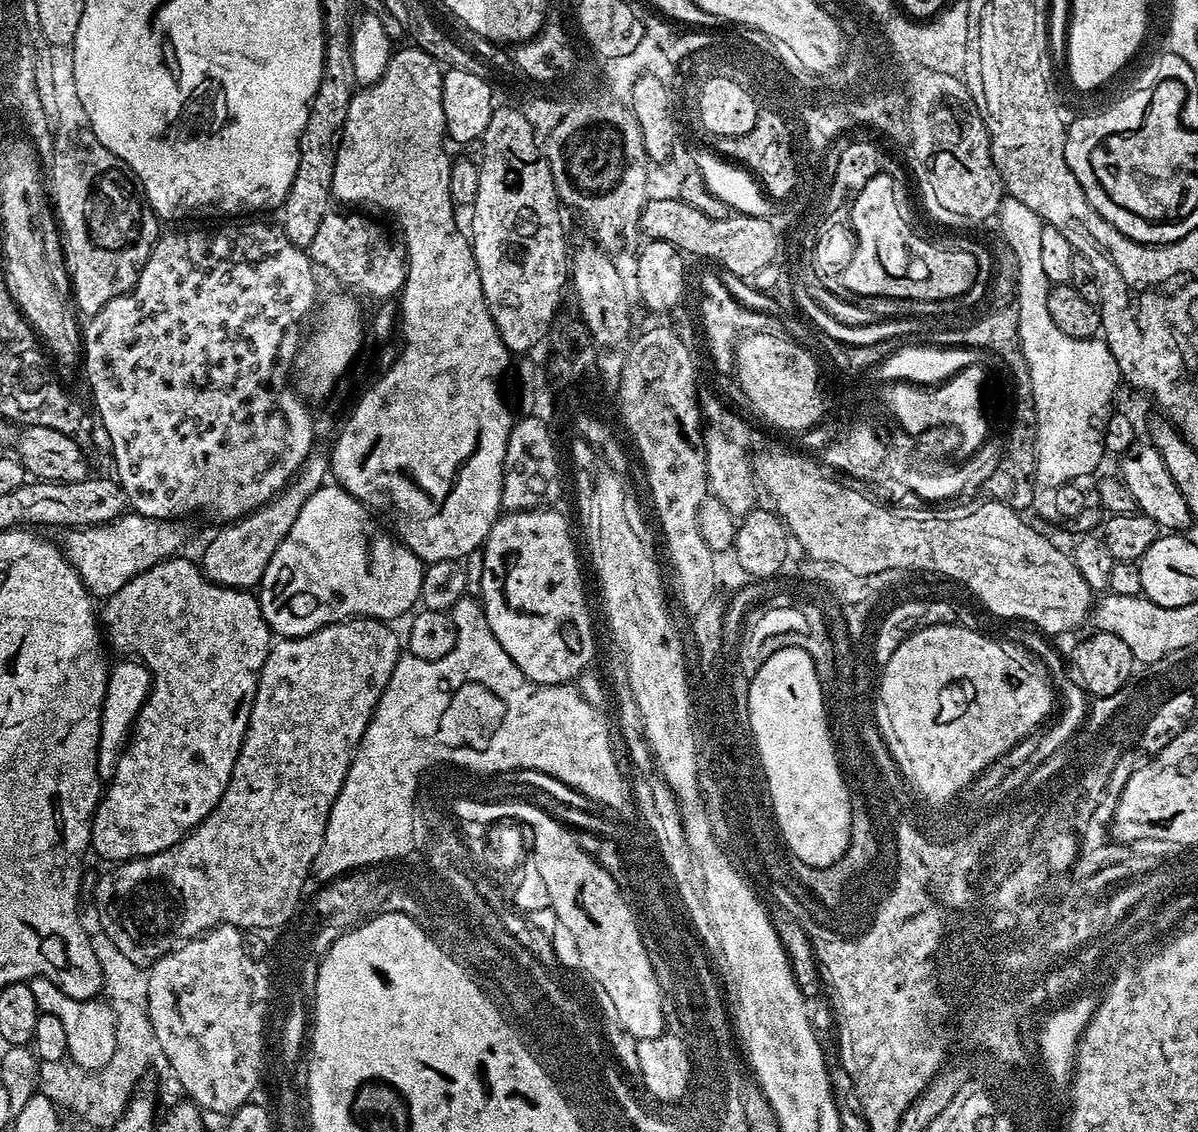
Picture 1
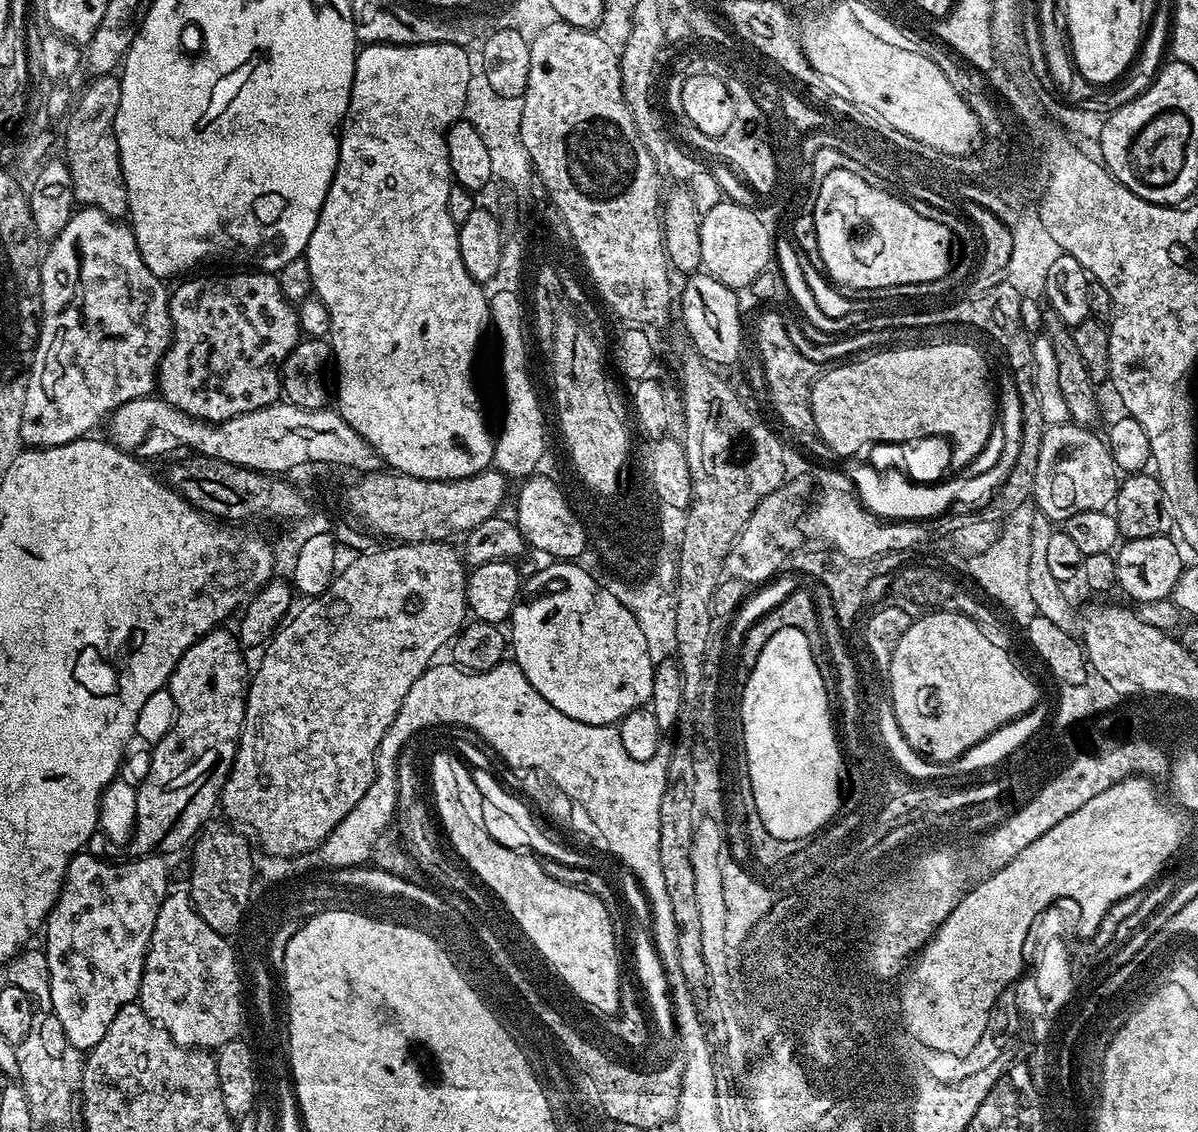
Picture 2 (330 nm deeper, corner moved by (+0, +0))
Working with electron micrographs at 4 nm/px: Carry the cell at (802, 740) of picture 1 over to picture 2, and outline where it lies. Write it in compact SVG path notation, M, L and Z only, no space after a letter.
M782 629L764 646L752 660L746 698L746 722L748 723L748 756L750 772L754 774L757 793L757 812L764 816L762 826L779 840L806 839L815 832L827 828L837 819L842 799L839 794L839 752L841 741L838 728L832 725L832 712L828 709L829 685L825 684L814 655L802 630Z

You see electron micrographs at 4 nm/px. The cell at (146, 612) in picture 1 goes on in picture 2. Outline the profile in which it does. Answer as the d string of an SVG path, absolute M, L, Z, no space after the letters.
M217 626L194 641L182 654L168 679L166 689L173 695L175 723L151 749L152 761L148 764L148 773L136 789L136 825L130 841L133 857L169 854L168 852L176 852L184 847L187 849L195 841L200 829L209 823L211 816L208 815L217 811L220 790L232 768L236 744L240 741L246 695L245 653L239 639L233 633L231 636L226 629L227 627Z

